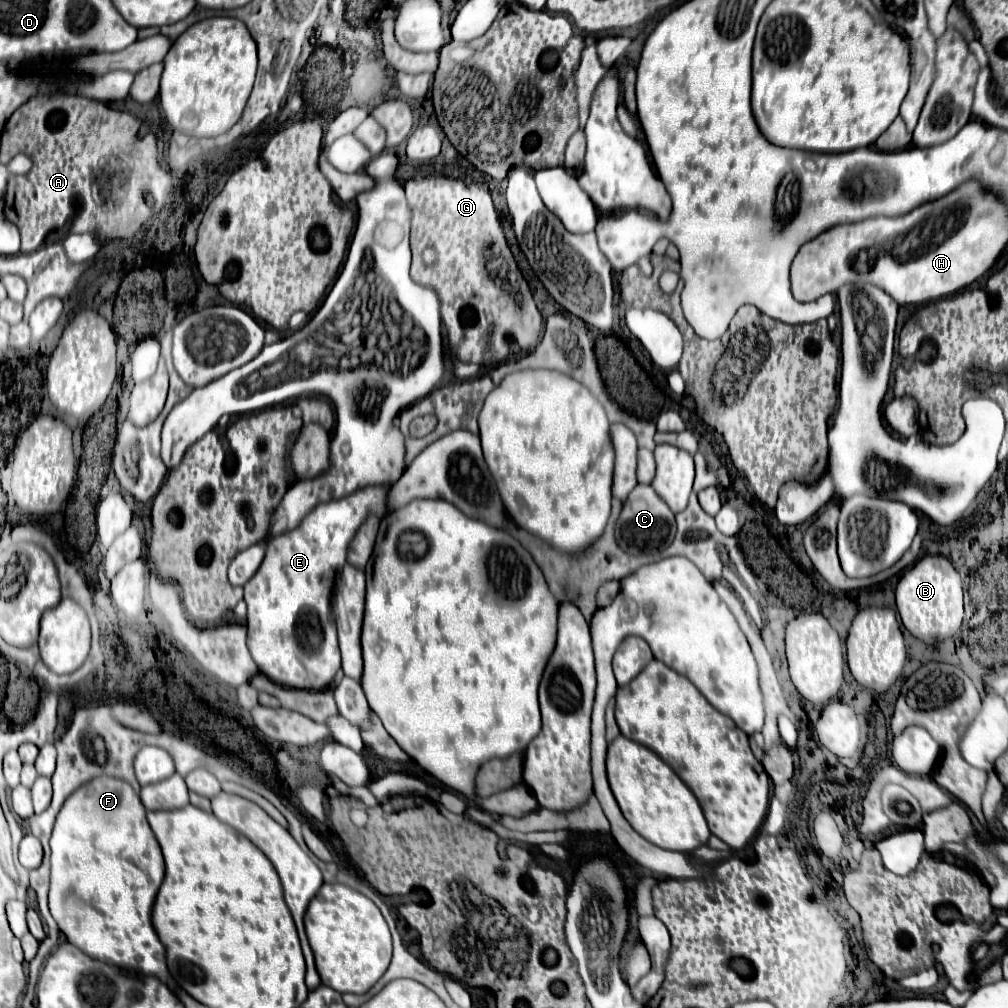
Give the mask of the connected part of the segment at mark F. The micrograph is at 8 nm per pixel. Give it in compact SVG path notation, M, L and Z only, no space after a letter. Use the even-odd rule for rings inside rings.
M101 776L101 778L93 778L91 782L83 784L81 788L77 788L63 804L63 808L59 810L57 814L57 820L55 820L55 828L53 828L53 836L51 836L51 890L49 890L49 910L51 910L51 916L55 918L59 930L65 934L67 942L71 942L73 946L77 946L81 952L85 952L87 956L91 956L93 960L101 960L105 964L111 964L111 966L119 966L123 970L135 970L135 972L141 972L147 976L157 976L161 982L165 982L173 992L179 988L175 984L175 980L171 978L169 970L167 970L167 958L165 958L165 946L161 944L153 924L151 924L151 908L153 908L153 902L155 902L155 896L157 896L157 890L163 882L163 874L165 874L165 864L163 864L163 856L161 856L161 848L159 848L159 842L155 840L149 824L147 824L147 818L145 818L145 808L139 800L139 796L133 792L133 788L119 780L119 778L109 778L109 776Z

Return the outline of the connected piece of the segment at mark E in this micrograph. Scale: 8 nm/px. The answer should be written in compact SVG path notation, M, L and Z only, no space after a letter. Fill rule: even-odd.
M365 486L349 496L339 500L329 500L317 504L303 522L281 536L269 538L267 554L255 576L245 584L245 602L247 602L247 646L257 662L259 670L273 680L275 684L289 688L305 688L305 690L323 690L329 688L337 670L341 668L341 654L337 646L335 620L331 610L331 592L335 578L343 564L347 562L347 548L357 534L359 526L367 520L369 514L379 518L387 512L387 494L391 486Z

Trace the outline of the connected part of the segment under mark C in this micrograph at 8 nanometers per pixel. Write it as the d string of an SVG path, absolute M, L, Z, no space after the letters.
M637 484L637 488L633 488L629 498L625 500L621 516L615 526L615 538L619 546L629 554L659 556L673 542L675 532L677 532L675 514L665 504L665 500L649 484Z

